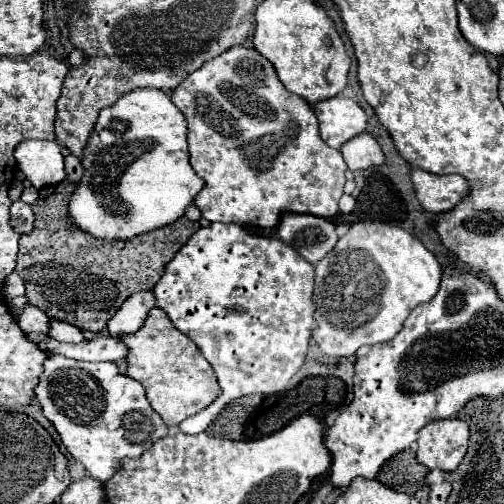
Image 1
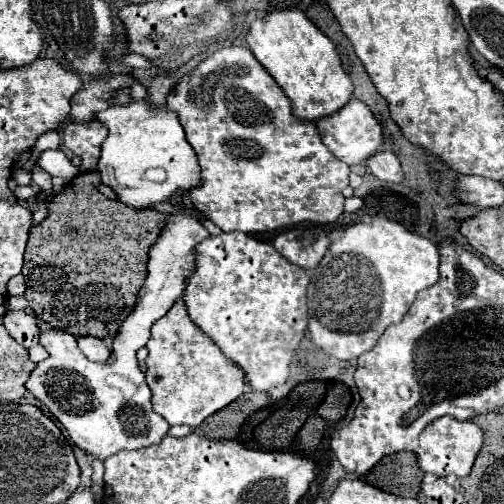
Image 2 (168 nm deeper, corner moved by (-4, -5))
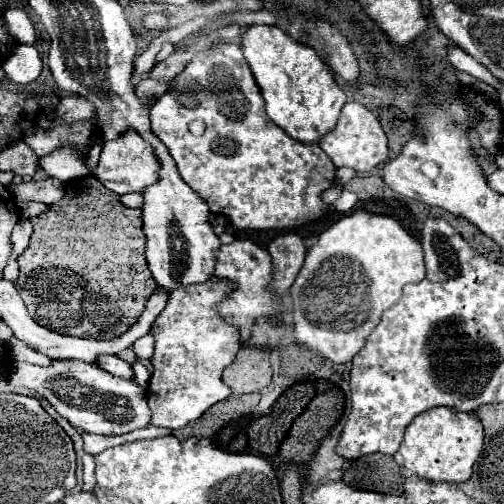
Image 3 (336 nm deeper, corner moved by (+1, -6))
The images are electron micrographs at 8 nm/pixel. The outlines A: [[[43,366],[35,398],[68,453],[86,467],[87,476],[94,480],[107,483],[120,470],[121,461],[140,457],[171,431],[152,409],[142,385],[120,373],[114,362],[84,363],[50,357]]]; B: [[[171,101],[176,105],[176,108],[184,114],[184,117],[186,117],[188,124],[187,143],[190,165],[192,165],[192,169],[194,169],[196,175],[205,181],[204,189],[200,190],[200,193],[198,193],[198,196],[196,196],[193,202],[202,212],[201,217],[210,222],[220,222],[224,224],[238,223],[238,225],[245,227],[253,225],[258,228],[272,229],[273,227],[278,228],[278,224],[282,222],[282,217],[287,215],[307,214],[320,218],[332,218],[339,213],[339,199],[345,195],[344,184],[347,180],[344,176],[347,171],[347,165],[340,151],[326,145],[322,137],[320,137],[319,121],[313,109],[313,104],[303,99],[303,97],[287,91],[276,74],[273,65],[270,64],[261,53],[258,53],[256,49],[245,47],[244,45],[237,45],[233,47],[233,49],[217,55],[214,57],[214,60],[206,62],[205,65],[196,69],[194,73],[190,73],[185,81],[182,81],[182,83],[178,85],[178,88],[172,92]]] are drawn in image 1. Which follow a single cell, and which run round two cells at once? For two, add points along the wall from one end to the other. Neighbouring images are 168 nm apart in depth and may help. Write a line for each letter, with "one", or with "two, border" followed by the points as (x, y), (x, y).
A: one
B: one

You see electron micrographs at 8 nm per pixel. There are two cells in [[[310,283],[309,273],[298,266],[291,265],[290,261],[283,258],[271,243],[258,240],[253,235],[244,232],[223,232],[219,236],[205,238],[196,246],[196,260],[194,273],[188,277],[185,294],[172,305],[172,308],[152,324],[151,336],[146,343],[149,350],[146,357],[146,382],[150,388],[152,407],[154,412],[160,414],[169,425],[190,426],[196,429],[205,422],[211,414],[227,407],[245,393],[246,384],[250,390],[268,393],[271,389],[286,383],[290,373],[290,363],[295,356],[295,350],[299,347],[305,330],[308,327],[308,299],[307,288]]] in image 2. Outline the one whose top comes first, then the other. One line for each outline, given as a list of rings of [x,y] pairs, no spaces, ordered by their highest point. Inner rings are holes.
[[[223,232],[219,236],[205,238],[196,246],[195,270],[188,277],[186,291],[181,298],[191,321],[214,339],[225,356],[243,370],[248,388],[268,393],[288,380],[290,363],[308,327],[308,283],[308,271],[291,265],[271,243],[244,232]]]
[[[182,298],[152,324],[151,336],[145,345],[149,350],[145,377],[152,394],[152,407],[169,425],[196,429],[211,414],[245,393],[243,370],[225,356],[214,339],[191,321]]]

